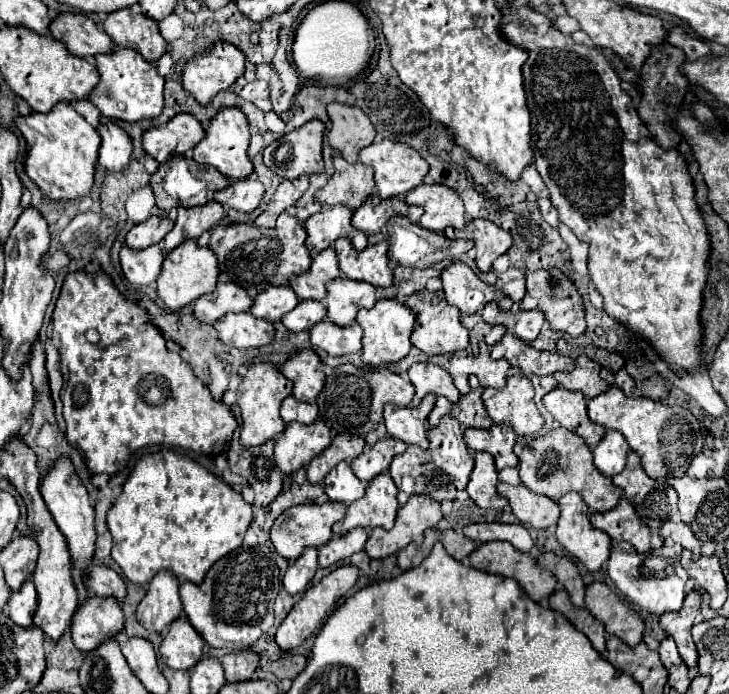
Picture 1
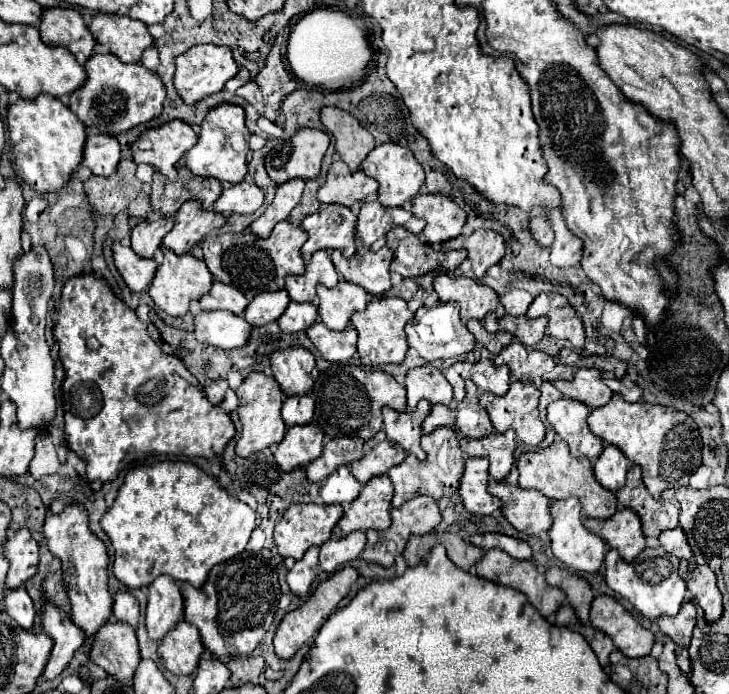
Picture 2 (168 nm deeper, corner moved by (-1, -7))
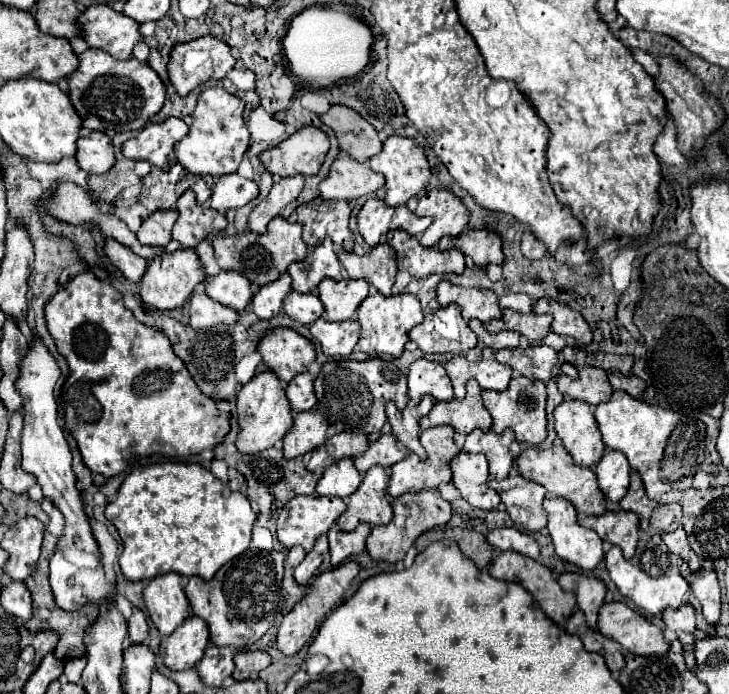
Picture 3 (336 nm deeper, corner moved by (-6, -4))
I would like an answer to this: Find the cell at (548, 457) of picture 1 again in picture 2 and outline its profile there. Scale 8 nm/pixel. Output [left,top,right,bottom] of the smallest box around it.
[517,440,617,518]

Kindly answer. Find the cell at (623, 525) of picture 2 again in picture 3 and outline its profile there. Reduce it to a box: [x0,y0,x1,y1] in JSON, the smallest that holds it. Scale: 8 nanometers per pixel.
[580,511,640,559]

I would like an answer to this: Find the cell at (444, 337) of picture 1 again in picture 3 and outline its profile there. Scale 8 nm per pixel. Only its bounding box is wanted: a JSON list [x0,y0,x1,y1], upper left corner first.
[410,305,476,355]

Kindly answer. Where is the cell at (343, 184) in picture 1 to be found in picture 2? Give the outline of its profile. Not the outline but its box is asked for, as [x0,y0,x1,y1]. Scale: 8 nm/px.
[317,160,379,206]

